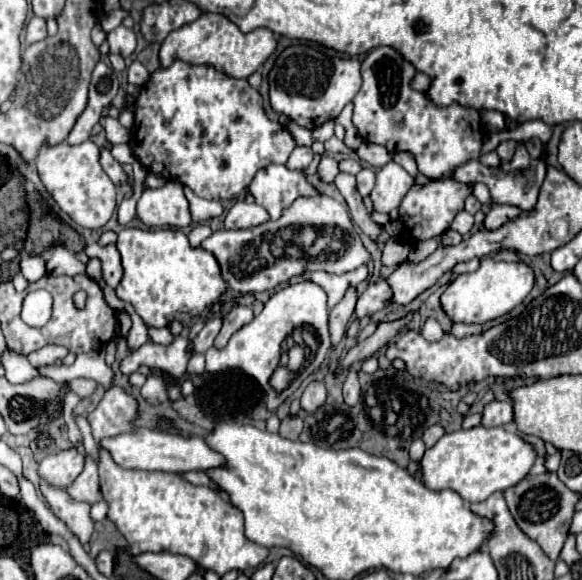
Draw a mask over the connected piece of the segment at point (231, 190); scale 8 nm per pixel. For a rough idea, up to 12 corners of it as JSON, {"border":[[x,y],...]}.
{"border":[[209,65],[157,69],[129,145],[215,201],[287,163],[259,91]]}

